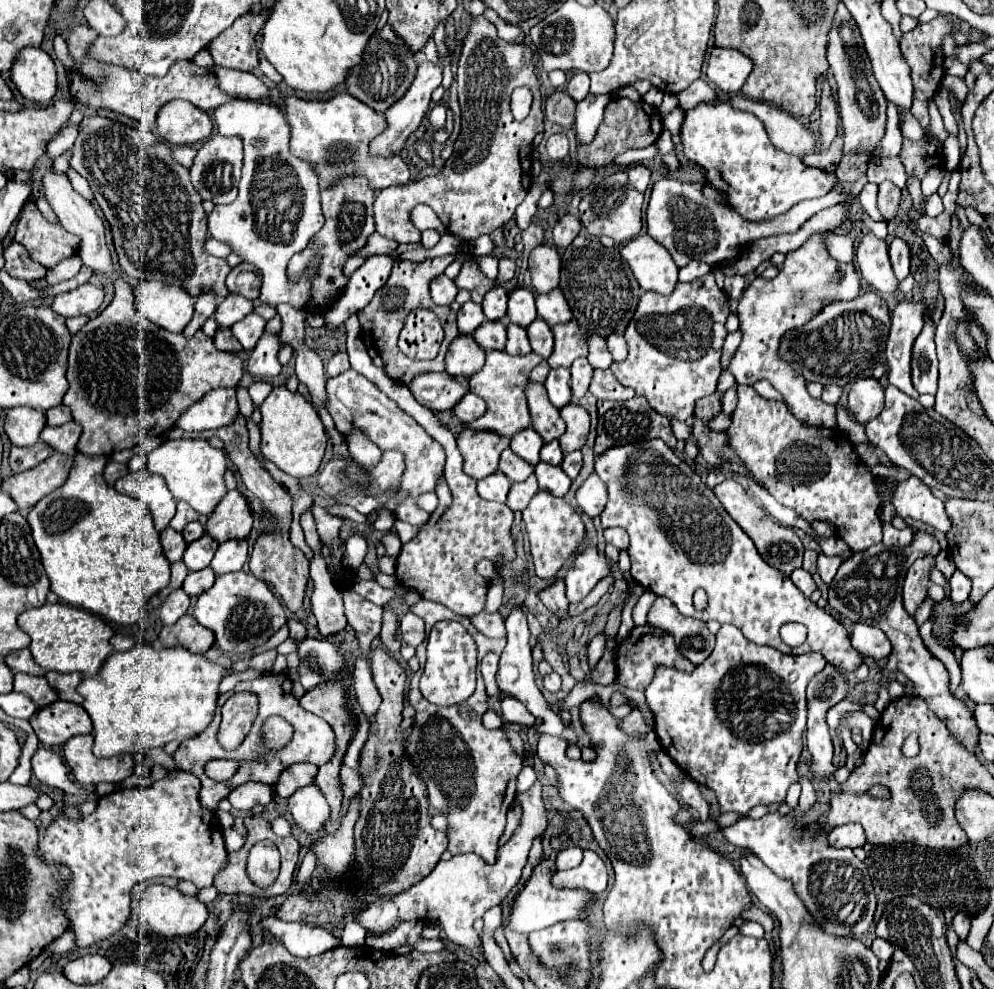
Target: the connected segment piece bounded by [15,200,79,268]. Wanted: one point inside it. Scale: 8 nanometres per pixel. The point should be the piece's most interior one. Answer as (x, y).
(48, 244)

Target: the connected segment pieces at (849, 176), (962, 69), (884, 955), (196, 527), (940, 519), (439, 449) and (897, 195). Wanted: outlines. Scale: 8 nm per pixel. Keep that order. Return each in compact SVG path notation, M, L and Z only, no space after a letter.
M843 154L839 166L837 166L837 178L843 182L853 182L867 170L869 158L865 154Z
M956 57L947 58L944 62L944 68L946 74L956 74L961 78L964 78L967 72L967 67Z
M875 938L873 944L871 944L871 950L873 950L873 954L875 954L879 960L889 960L891 954L895 952L895 946L893 946L891 942L885 942L885 940L881 940L881 938Z
M191 522L191 524L187 524L187 528L183 530L185 542L195 542L195 540L199 540L203 534L205 534L205 530L203 530L203 526L201 526L199 522Z
M911 476L905 482L897 482L893 500L897 514L901 518L915 518L933 528L947 532L951 530L951 518L945 512L945 504L931 494L931 490L919 482L919 478Z
M347 370L333 380L327 380L327 410L339 432L347 434L353 430L353 426L359 426L381 450L399 450L405 454L405 474L401 478L401 490L407 490L409 498L399 504L395 514L397 518L413 526L425 526L431 520L431 514L417 508L415 502L423 492L435 490L435 484L445 466L443 446L435 442L407 412L399 410L399 406L391 402L373 382L369 382L355 370Z
M893 182L879 184L879 210L887 220L891 220L897 214L899 202L901 202L901 188L897 188Z

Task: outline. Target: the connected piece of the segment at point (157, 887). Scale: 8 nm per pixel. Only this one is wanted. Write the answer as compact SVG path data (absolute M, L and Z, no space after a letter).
M151 884L141 892L141 896L139 896L139 914L141 914L141 918L147 920L149 928L155 934L169 936L169 938L195 934L205 924L205 920L209 916L207 906L203 902L199 902L193 896L183 894L177 888L169 888L169 886L163 886L163 884Z

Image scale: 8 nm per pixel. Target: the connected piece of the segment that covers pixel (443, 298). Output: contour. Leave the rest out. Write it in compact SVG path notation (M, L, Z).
M445 274L437 276L433 282L431 282L431 298L435 304L441 304L441 306L447 306L455 300L457 296L457 286L451 278L447 278Z

